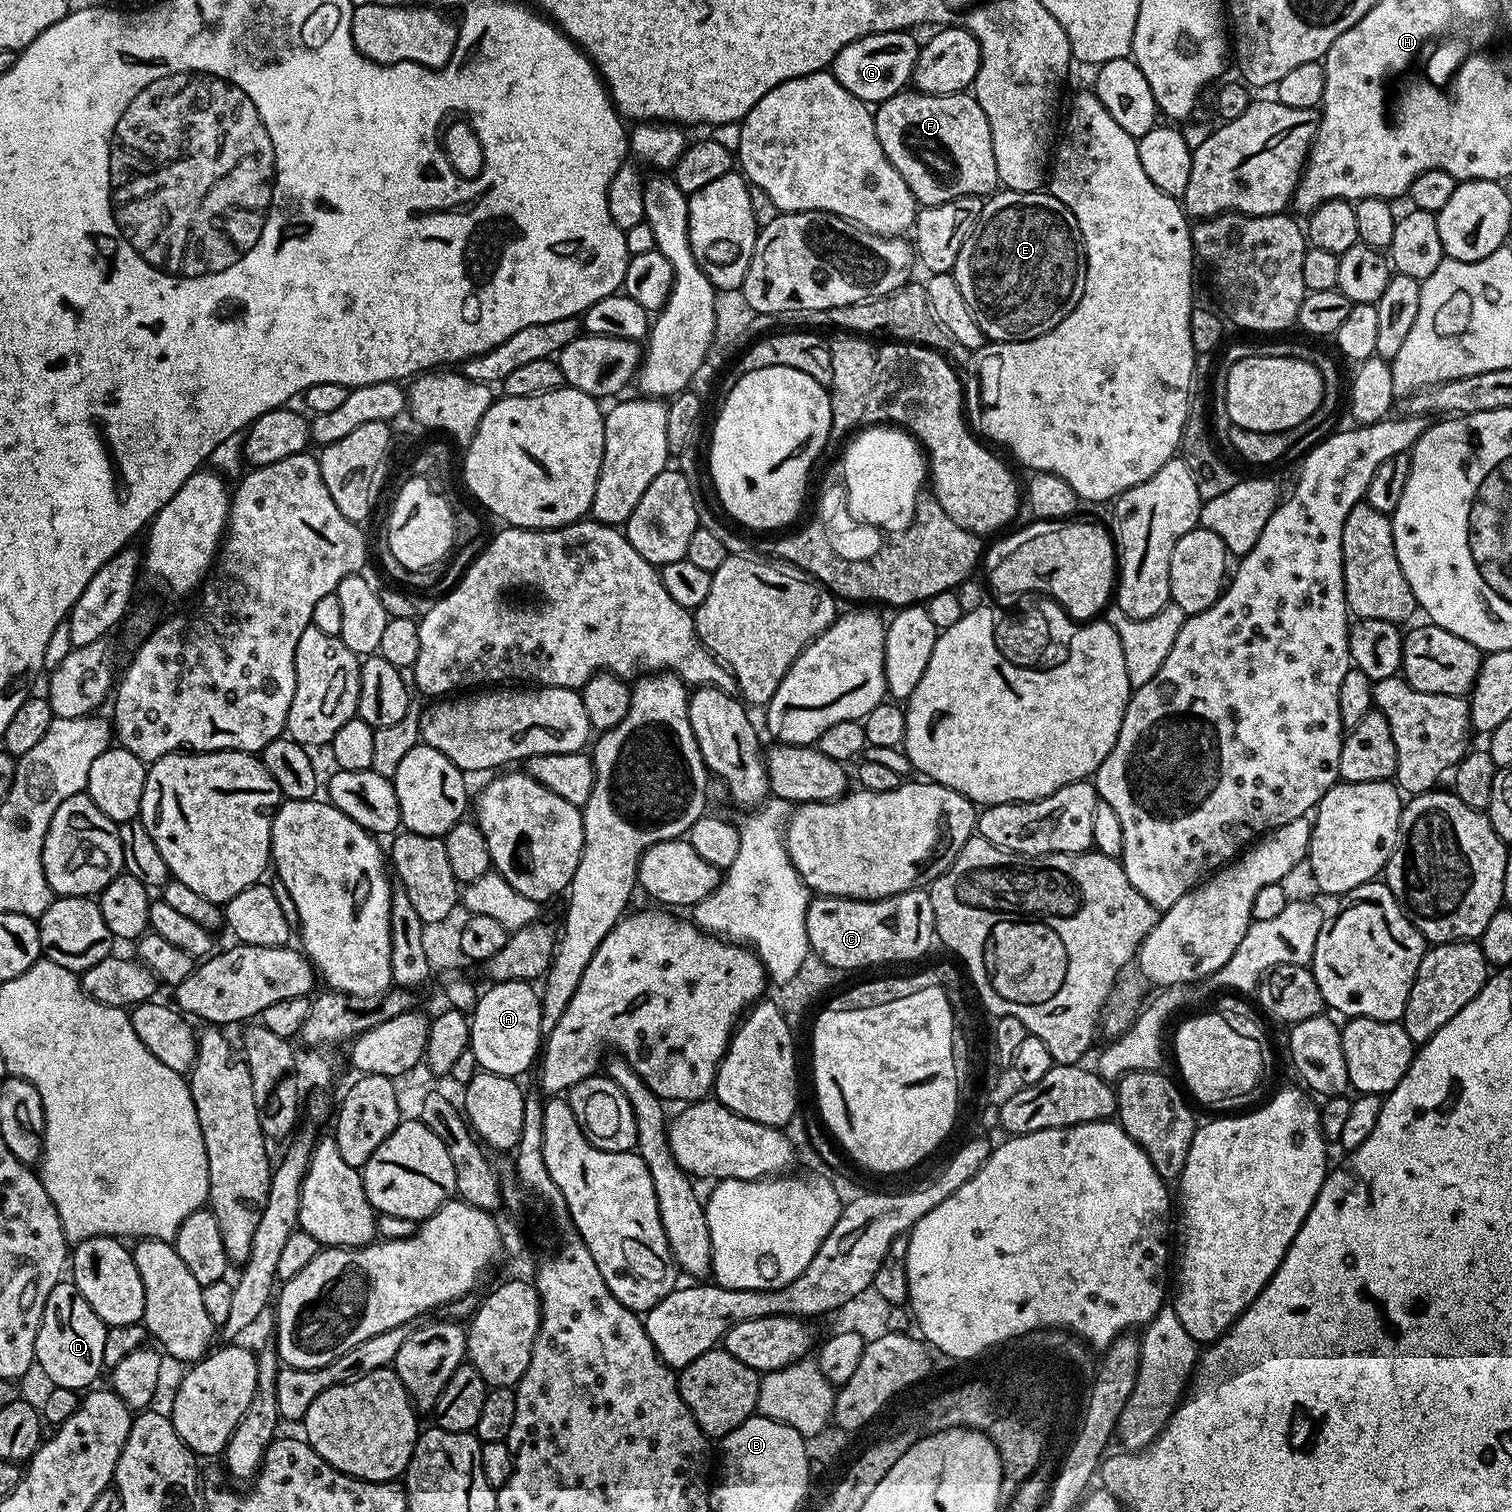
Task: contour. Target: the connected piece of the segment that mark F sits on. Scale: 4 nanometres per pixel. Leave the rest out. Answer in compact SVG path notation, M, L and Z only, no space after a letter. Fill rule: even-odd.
M905 90L894 94L889 100L882 101L875 109L874 115L878 142L882 142L882 150L886 154L886 158L890 158L894 170L898 170L898 174L902 174L902 182L906 182L906 186L910 186L917 205L941 204L942 202L950 202L959 196L979 196L984 198L997 191L1000 179L998 178L998 166L994 166L994 142L990 138L990 122L986 122L986 114L982 110L982 106L978 106L975 95L962 91L954 94L928 96L925 92Z

